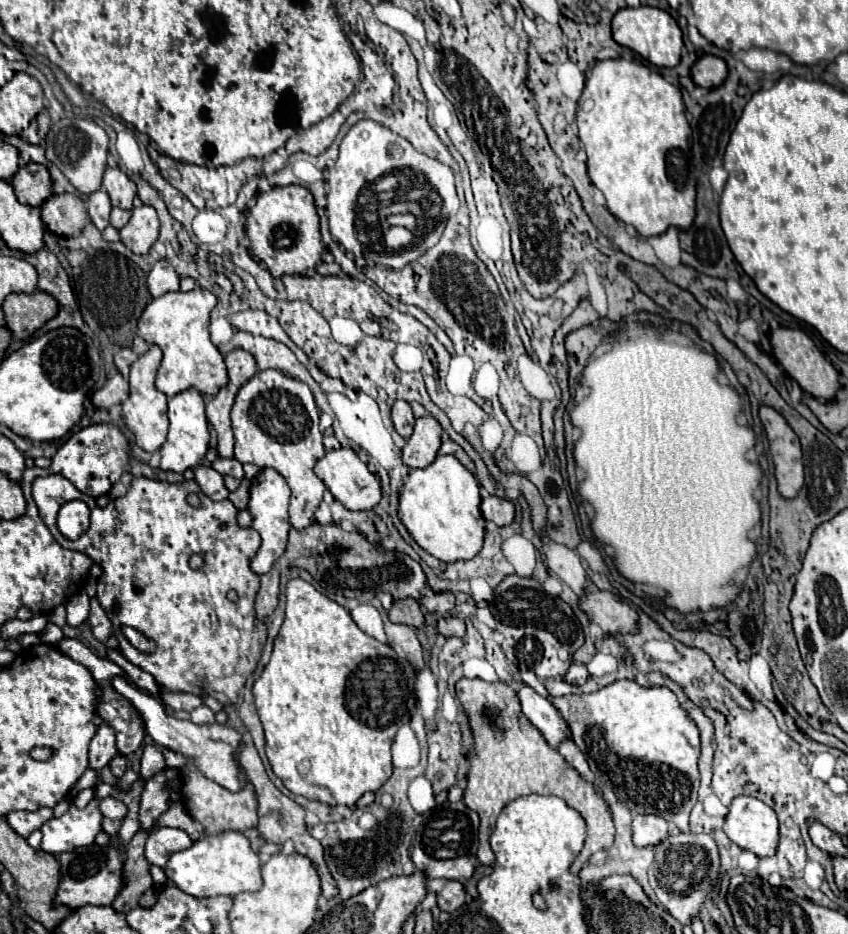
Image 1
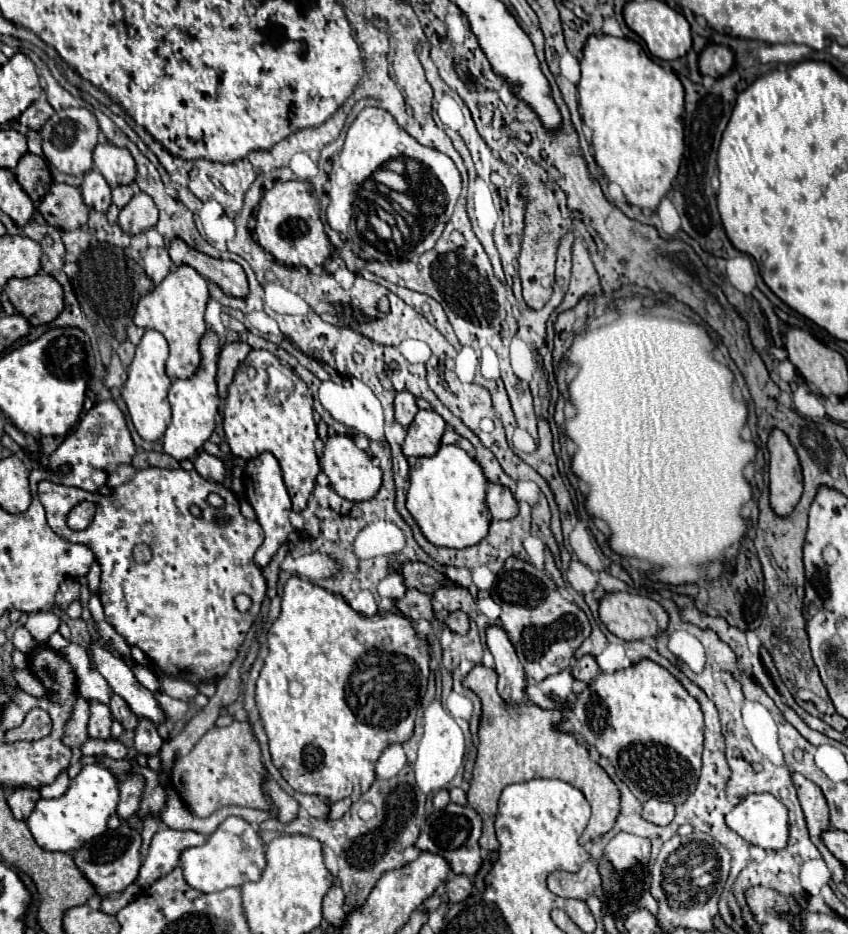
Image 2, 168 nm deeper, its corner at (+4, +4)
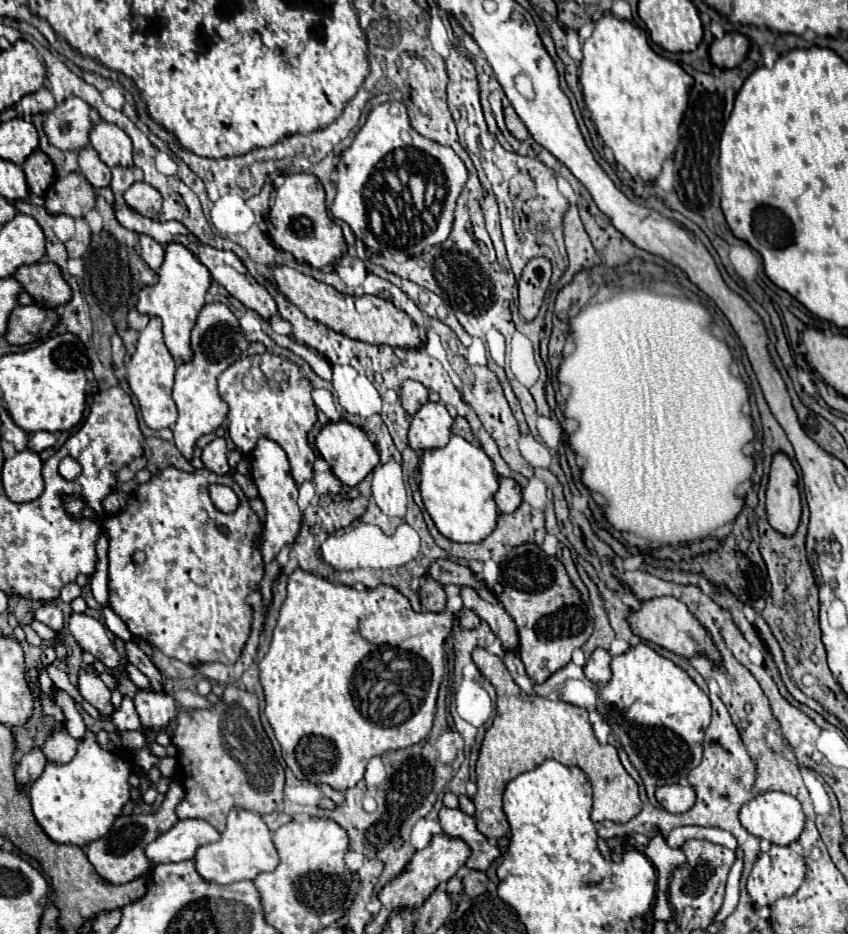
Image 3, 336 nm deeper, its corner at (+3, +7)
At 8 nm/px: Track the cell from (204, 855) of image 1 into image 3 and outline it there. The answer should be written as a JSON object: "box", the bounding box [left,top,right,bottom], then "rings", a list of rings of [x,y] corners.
{"box":[194,809,280,883],"rings":[[[232,809],[228,813],[228,825],[226,831],[222,833],[220,841],[202,845],[194,857],[198,873],[206,881],[214,883],[234,883],[242,879],[256,879],[256,875],[264,871],[274,871],[280,863],[278,851],[272,843],[272,831],[268,825],[262,821],[258,813],[252,813],[248,809]]]}

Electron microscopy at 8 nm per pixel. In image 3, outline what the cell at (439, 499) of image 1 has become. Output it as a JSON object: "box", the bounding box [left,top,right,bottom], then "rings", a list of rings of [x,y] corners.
{"box":[420,435,498,543],"rings":[[[452,435],[446,447],[440,449],[430,449],[424,451],[422,461],[420,461],[420,493],[424,499],[424,505],[438,527],[438,531],[456,541],[456,543],[480,543],[486,539],[494,529],[496,529],[496,519],[498,519],[498,509],[494,503],[494,493],[498,491],[498,473],[494,469],[492,459],[484,453],[484,449],[476,443],[470,443],[458,435]]]}

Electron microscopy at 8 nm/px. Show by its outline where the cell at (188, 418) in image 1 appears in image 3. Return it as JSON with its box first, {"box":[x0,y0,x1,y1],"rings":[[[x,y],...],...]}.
{"box":[172,303,250,461],"rings":[[[206,303],[194,323],[192,335],[190,335],[190,345],[192,345],[192,359],[186,363],[180,363],[176,369],[176,383],[174,383],[174,391],[172,397],[176,401],[178,407],[178,421],[174,425],[174,443],[178,447],[178,451],[186,457],[186,461],[192,461],[192,451],[194,451],[194,443],[206,435],[216,431],[226,413],[228,413],[228,405],[222,401],[222,397],[218,395],[216,389],[216,379],[220,373],[224,373],[234,361],[242,359],[250,341],[246,339],[246,335],[240,329],[238,317],[228,309],[228,305],[224,303]]]}

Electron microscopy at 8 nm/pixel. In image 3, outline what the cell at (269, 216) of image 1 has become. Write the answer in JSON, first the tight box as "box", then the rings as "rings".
{"box":[268,175,346,269],"rings":[[[286,175],[286,181],[276,189],[276,199],[270,209],[270,223],[272,227],[268,231],[274,245],[292,253],[298,263],[310,263],[312,267],[322,269],[336,263],[336,259],[344,253],[346,241],[342,237],[342,229],[326,213],[326,193],[316,175]]]}

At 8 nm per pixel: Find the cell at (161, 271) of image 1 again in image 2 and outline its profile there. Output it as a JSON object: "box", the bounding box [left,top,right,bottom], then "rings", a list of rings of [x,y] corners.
{"box":[143,248,173,286],"rings":[[[149,248],[143,256],[143,268],[155,286],[161,284],[165,276],[173,270],[173,262],[169,260],[167,248]]]}

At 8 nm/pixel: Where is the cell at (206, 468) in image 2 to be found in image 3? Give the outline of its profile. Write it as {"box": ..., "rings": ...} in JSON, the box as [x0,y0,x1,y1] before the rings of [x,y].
{"box":[202,437,230,475],"rings":[[[216,437],[212,443],[208,443],[202,451],[202,463],[208,471],[214,471],[216,475],[226,475],[230,471],[228,467],[228,447],[222,437]]]}

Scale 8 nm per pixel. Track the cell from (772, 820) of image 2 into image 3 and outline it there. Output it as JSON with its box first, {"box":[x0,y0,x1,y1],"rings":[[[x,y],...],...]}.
{"box":[740,791,804,845],"rings":[[[766,791],[762,795],[756,795],[752,801],[748,801],[740,809],[740,821],[748,833],[752,833],[760,839],[766,839],[774,845],[794,843],[804,829],[804,813],[802,813],[800,801],[782,791]]]}

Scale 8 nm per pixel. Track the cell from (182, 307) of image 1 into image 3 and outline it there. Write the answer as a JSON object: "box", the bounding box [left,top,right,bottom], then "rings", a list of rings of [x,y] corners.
{"box":[138,243,210,361],"rings":[[[168,243],[164,263],[158,271],[158,283],[142,287],[138,295],[138,311],[162,319],[164,343],[178,361],[190,359],[190,329],[194,327],[194,317],[198,317],[198,309],[202,309],[202,305],[206,303],[204,295],[210,287],[210,281],[210,271],[188,247],[180,243]]]}

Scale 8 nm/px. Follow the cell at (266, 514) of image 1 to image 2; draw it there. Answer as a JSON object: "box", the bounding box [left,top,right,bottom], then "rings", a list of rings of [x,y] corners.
{"box":[241,452,293,568],"rings":[[[263,452],[261,456],[249,460],[247,466],[245,466],[245,470],[243,470],[243,478],[241,480],[243,480],[243,488],[245,488],[245,498],[253,506],[253,510],[257,514],[257,522],[261,524],[261,528],[265,532],[265,542],[255,552],[255,564],[261,566],[261,568],[265,568],[269,564],[269,560],[275,556],[277,548],[287,540],[287,536],[293,530],[293,526],[289,522],[291,498],[289,498],[289,494],[285,490],[285,482],[283,482],[283,476],[281,476],[279,462],[269,452]]]}

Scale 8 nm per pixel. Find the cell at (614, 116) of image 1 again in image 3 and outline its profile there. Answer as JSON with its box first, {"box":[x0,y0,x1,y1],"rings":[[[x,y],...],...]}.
{"box":[580,13,694,183],"rings":[[[604,13],[594,23],[594,33],[584,41],[582,53],[584,57],[580,61],[580,83],[598,135],[604,139],[604,145],[612,149],[616,163],[624,165],[632,177],[640,175],[646,183],[656,179],[664,161],[674,155],[674,149],[678,145],[678,129],[694,79],[678,63],[654,53],[644,29],[634,25],[632,21],[622,21],[612,13]]]}

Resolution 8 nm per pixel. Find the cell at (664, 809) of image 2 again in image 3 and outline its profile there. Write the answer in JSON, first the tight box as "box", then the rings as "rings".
{"box":[656,785,696,813],"rings":[[[662,785],[656,789],[656,799],[670,813],[686,813],[696,803],[696,793],[690,785]]]}

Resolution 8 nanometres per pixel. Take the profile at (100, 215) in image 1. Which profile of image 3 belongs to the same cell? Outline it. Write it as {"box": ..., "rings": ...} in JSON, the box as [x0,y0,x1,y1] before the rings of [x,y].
{"box":[78,145,110,189],"rings":[[[90,145],[78,151],[78,163],[80,163],[80,171],[94,189],[102,189],[110,185],[110,167],[98,157],[98,153]]]}

